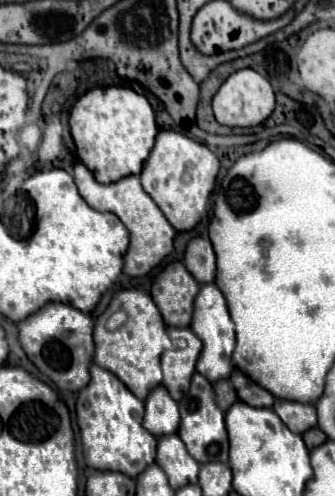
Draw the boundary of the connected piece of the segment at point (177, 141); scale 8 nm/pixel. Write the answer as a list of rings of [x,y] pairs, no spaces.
[[[161,129],[149,159],[143,165],[139,179],[143,189],[153,197],[153,201],[163,211],[167,221],[177,231],[189,231],[205,215],[217,171],[219,171],[219,159],[209,151],[207,145],[177,131]]]

